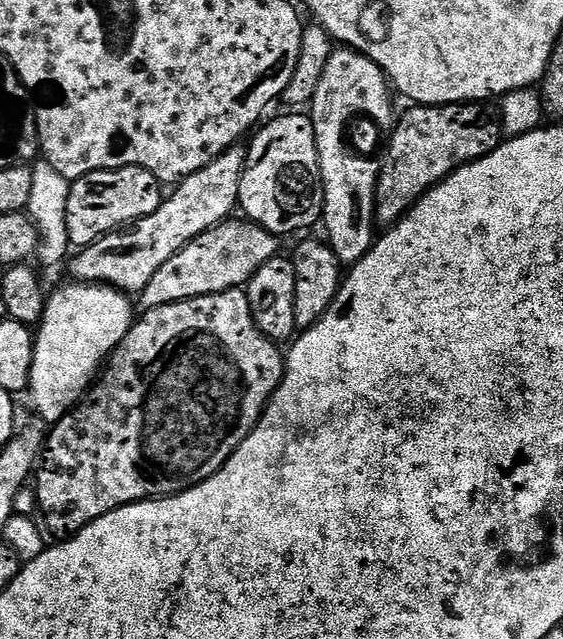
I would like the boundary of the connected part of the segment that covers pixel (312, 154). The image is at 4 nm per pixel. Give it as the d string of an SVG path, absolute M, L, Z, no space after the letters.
M306 113L286 114L290 115L272 120L249 140L238 194L241 210L246 210L243 211L245 218L279 237L302 231L314 222L317 224L323 204L313 118Z

